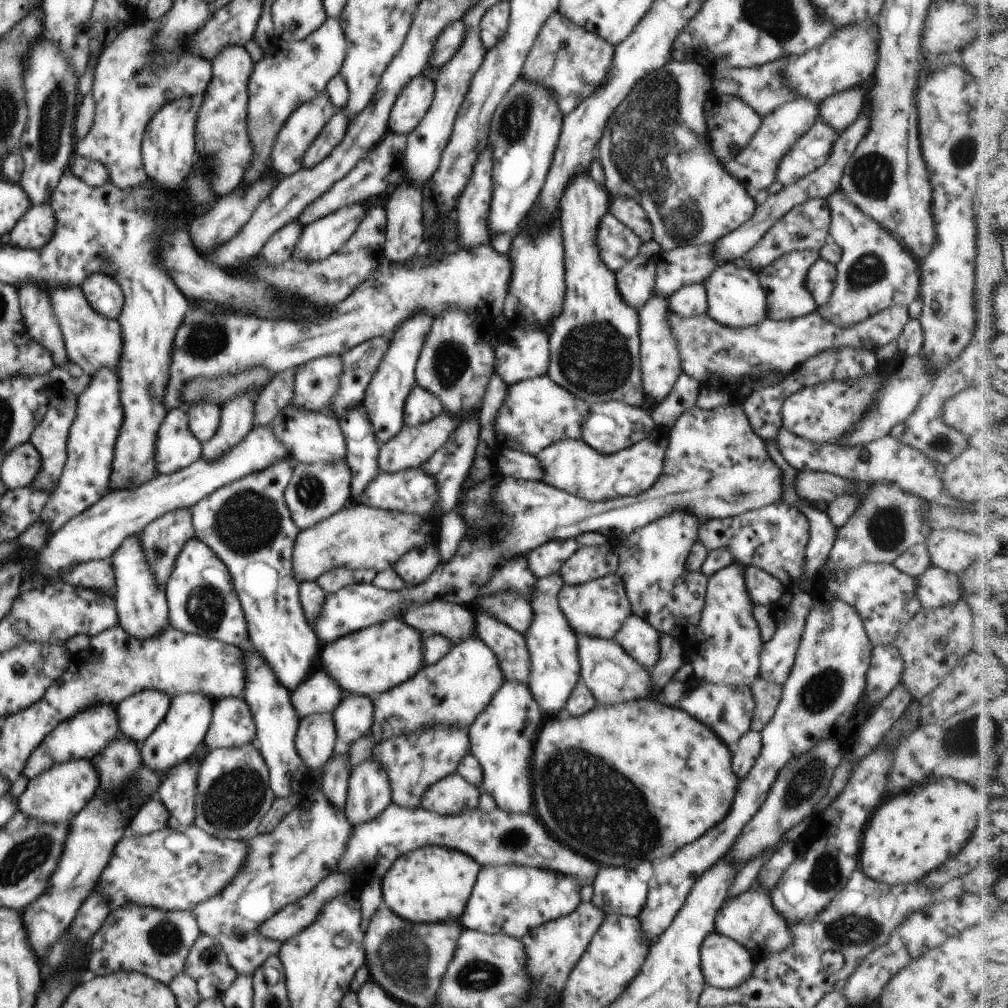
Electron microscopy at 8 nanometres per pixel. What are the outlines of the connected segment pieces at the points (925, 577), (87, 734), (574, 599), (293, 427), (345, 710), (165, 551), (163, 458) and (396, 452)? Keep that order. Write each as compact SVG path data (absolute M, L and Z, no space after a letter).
M929 566L915 578L915 585L924 609L954 604L963 596L959 576L940 567Z
M110 705L94 706L92 710L80 712L76 718L70 718L70 720L58 724L58 728L54 732L50 732L50 736L46 736L46 740L42 740L38 750L34 750L32 758L26 760L22 774L26 778L34 778L58 762L66 762L66 760L72 760L76 756L78 758L94 758L96 754L100 754L108 746L108 742L112 742L119 735L116 707Z
M615 573L581 585L564 585L558 604L570 626L578 635L613 639L625 620L633 613L621 577Z
M290 403L274 418L270 424L274 434L287 447L287 452L293 462L317 463L320 461L333 461L345 458L347 446L339 425L339 420L334 416L324 413L309 411Z
M351 694L339 702L331 716L338 740L351 745L371 730L373 701L368 697Z
M177 508L146 525L138 535L155 582L166 586L182 547L195 536L191 508Z
M182 406L170 409L158 430L156 468L158 474L172 474L201 457L201 442L189 427L189 416Z
M446 414L418 428L404 426L393 439L379 445L379 470L392 474L420 467L450 438L454 428L454 420Z

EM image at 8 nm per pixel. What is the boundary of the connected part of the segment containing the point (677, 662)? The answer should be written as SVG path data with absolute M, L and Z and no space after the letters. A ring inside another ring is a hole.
M661 633L660 636L659 645L661 646L661 651L659 659L650 670L653 687L657 694L665 684L670 682L670 679L675 676L677 670L682 668L682 665L686 662L680 640L668 635L662 635Z

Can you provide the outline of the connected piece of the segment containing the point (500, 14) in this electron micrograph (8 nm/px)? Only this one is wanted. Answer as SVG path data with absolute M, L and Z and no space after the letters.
M498 2L494 4L482 18L480 24L480 38L486 50L494 48L508 30L508 16L510 16L510 2Z

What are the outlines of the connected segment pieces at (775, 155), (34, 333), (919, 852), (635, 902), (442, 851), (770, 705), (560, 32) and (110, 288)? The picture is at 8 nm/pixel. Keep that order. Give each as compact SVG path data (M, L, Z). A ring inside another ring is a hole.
M800 97L783 104L762 118L761 127L746 147L738 151L736 156L723 162L723 167L748 192L751 197L756 196L763 188L768 188L775 181L776 169L782 157L794 146L794 143L818 120L819 105L806 97Z
M32 283L22 284L18 292L23 323L28 334L52 355L55 366L65 368L70 360L49 294L42 286Z
M936 780L888 800L863 832L858 868L871 879L894 887L920 882L928 872L956 856L973 835L982 815L990 816L994 795L956 780Z
M602 868L593 882L591 903L605 914L637 917L644 906L648 888L632 870Z
M436 845L402 855L381 879L384 908L411 923L458 922L481 866L467 854Z
M759 674L749 687L755 700L751 730L760 733L771 721L777 706L780 704L783 685L764 680Z
M554 12L545 20L542 32L538 32L534 48L526 57L522 76L548 87L562 114L566 115L604 82L611 67L613 52L614 46L609 42Z
M92 274L84 280L82 290L92 308L106 316L106 318L118 318L122 304L124 304L124 294L122 288L108 276L108 274Z

